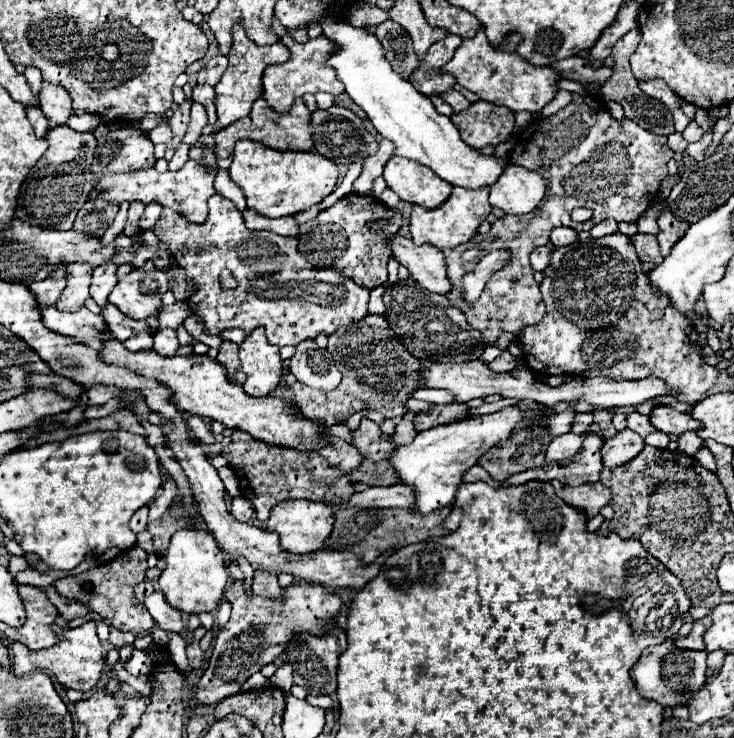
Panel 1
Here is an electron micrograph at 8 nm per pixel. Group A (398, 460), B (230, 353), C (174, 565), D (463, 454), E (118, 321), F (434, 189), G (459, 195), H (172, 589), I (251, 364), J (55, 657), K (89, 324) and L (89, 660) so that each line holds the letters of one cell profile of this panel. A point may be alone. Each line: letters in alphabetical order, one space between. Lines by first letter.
A D
B
C H
E
F
G
I
J L
K

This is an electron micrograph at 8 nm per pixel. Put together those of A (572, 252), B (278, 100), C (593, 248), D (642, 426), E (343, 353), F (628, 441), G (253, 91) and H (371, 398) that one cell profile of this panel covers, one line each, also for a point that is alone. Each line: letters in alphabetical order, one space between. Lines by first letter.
A C
B
D
E H
F
G

